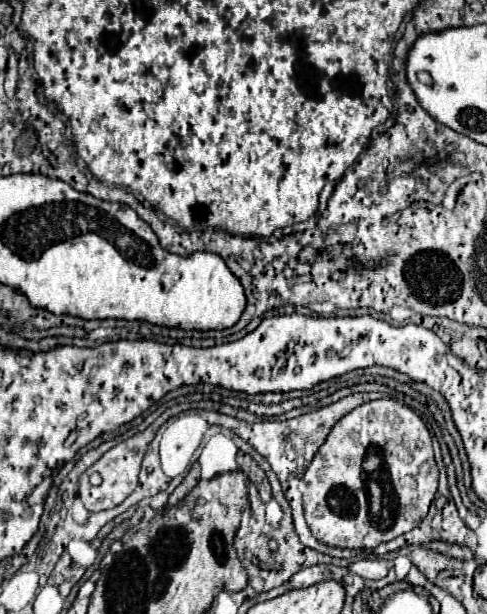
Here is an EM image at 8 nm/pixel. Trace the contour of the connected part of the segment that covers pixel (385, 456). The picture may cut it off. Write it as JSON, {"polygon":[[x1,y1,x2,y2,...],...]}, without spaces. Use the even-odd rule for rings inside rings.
{"polygon":[[383,398,365,402,331,428,325,444,317,450,305,472,305,482,305,520,311,534,319,542,355,550,375,548,381,542,389,542,413,530,429,512,439,484,439,468,433,458,431,432,413,408,397,400]]}

